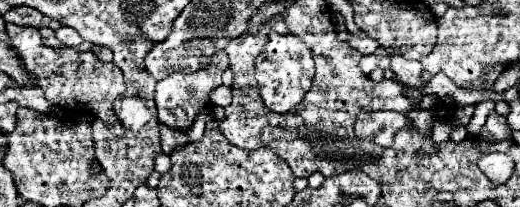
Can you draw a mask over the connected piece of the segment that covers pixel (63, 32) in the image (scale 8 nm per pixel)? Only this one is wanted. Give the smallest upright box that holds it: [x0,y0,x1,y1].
[56,27,92,51]

